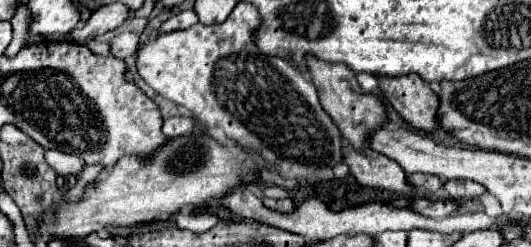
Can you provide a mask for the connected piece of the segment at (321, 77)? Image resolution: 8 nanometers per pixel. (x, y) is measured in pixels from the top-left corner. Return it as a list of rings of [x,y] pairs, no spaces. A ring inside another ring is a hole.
[[[306,58],[306,72],[310,74],[310,78],[318,90],[318,98],[320,98],[324,112],[334,120],[334,124],[342,132],[344,140],[350,142],[354,148],[366,146],[366,140],[368,140],[366,136],[370,134],[370,130],[374,132],[376,126],[386,124],[382,100],[374,94],[360,92],[360,84],[356,82],[356,76],[350,68],[346,68],[342,64],[328,64],[318,58]]]

